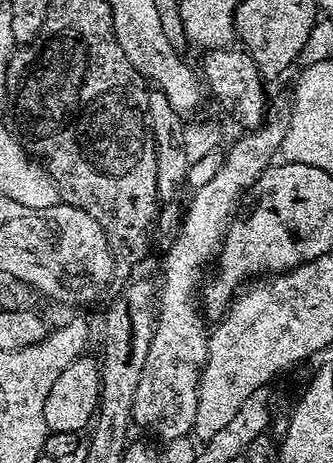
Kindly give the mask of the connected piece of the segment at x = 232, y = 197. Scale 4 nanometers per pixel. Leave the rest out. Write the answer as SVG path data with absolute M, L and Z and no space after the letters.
M276 99L267 104L264 122L259 127L244 133L244 136L233 145L223 156L223 163L218 173L210 181L199 184L195 188L196 196L188 203L188 212L184 215L184 224L164 259L164 280L158 283L158 318L156 332L150 341L150 353L146 353L146 361L142 369L142 377L138 377L138 389L132 398L132 423L145 427L152 435L157 435L160 441L183 439L194 428L194 413L197 409L198 385L200 374L208 360L209 332L204 331L205 316L202 314L198 296L202 291L202 284L206 275L204 266L215 260L219 250L219 239L223 236L242 196L249 187L254 186L257 177L267 171L270 164L277 158L282 137L286 137L286 129L290 125L292 108L289 100Z

